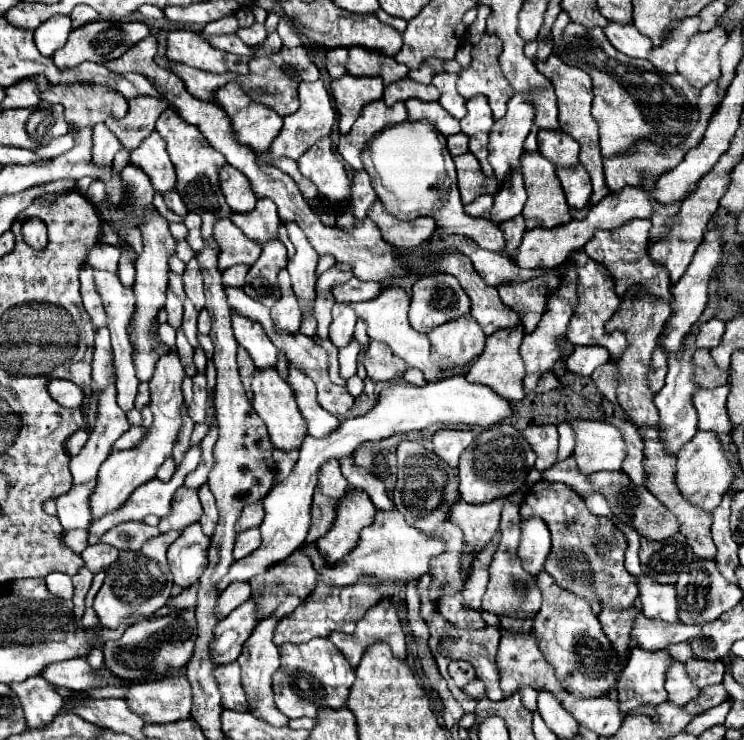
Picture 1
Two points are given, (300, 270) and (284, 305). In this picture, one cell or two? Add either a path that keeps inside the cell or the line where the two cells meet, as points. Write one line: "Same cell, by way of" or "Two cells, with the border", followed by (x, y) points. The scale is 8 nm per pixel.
Two cells, with the border (286, 269), (289, 271), (290, 274), (290, 281), (292, 284), (293, 292), (297, 295), (297, 298), (299, 299), (299, 303), (301, 306)

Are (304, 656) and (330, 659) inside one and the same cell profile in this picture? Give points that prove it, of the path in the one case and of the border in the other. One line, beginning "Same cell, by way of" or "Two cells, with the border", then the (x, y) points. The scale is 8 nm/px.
Same cell, by way of (317, 657)

